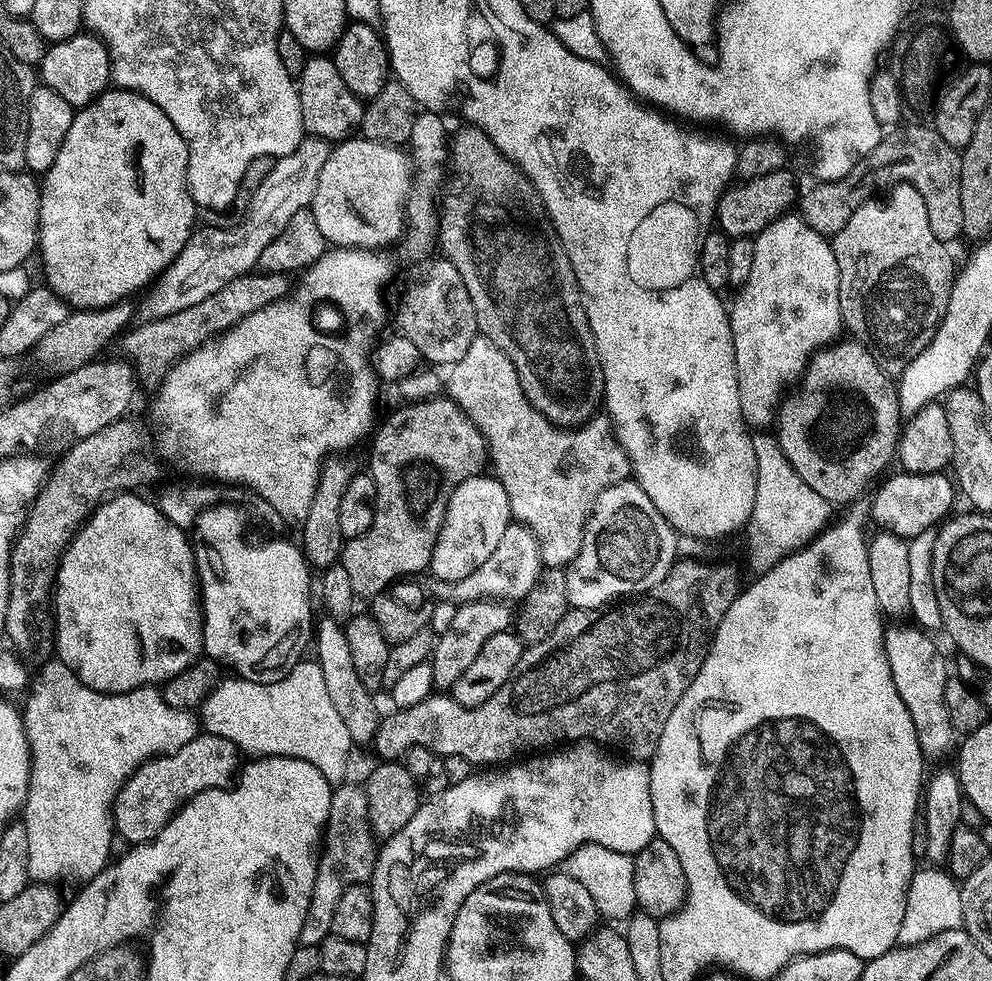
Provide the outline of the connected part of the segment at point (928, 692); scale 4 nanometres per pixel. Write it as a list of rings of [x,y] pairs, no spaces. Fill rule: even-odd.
[[[892,622],[885,627],[884,653],[890,666],[890,678],[894,678],[894,690],[898,690],[898,698],[902,698],[906,710],[910,710],[910,722],[914,722],[920,749],[925,757],[932,758],[942,755],[954,739],[950,710],[946,710],[946,682],[950,669],[930,637],[922,629],[904,623],[908,622]]]

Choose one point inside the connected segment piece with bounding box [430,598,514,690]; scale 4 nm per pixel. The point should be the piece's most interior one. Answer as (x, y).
(474, 623)

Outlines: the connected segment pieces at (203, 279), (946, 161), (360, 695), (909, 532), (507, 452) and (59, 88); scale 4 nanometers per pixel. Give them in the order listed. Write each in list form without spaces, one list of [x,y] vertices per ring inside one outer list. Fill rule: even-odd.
[[[308,136],[294,151],[273,163],[270,174],[266,174],[266,182],[258,186],[251,204],[243,213],[241,224],[239,221],[231,228],[209,226],[201,232],[200,229],[193,231],[178,258],[159,277],[156,293],[149,298],[141,314],[139,311],[139,319],[147,322],[178,314],[178,310],[186,310],[186,306],[194,306],[210,298],[210,294],[218,294],[218,290],[234,282],[234,278],[249,275],[259,265],[262,250],[266,250],[266,246],[286,230],[286,222],[290,222],[298,210],[311,205],[318,186],[318,174],[322,174],[322,166],[326,166],[332,149],[329,141]]]
[[[928,126],[928,128],[904,128],[904,129],[903,128],[904,127],[901,127],[899,130],[896,130],[896,131],[901,130],[901,132],[896,132],[896,133],[893,134],[893,136],[885,135],[883,137],[883,139],[881,139],[881,142],[877,146],[877,148],[875,148],[874,151],[871,152],[869,156],[865,156],[864,159],[859,160],[859,162],[857,162],[857,164],[855,166],[853,166],[853,168],[850,170],[850,174],[846,174],[840,180],[826,180],[826,181],[823,181],[823,182],[813,183],[813,185],[814,185],[813,188],[810,189],[809,192],[805,194],[805,196],[804,196],[804,193],[803,193],[803,195],[801,195],[799,197],[799,200],[798,200],[799,215],[803,218],[803,220],[806,223],[809,224],[810,227],[813,228],[813,230],[815,232],[817,232],[818,234],[822,234],[823,236],[825,236],[825,238],[831,238],[833,236],[836,236],[838,234],[838,230],[842,230],[842,226],[846,226],[846,222],[850,222],[850,214],[854,214],[854,210],[858,210],[858,206],[862,206],[864,203],[866,203],[867,200],[873,199],[873,196],[874,196],[875,192],[872,192],[872,191],[874,191],[875,188],[884,188],[883,190],[888,190],[888,189],[891,189],[892,185],[894,185],[894,184],[909,184],[910,186],[914,186],[914,190],[918,190],[918,194],[922,194],[922,198],[926,202],[926,210],[930,214],[930,230],[934,230],[934,234],[937,236],[937,238],[939,238],[940,240],[945,241],[945,242],[953,242],[952,240],[956,240],[958,238],[961,239],[961,236],[962,236],[962,233],[963,233],[963,230],[964,230],[964,219],[962,218],[962,162],[960,161],[960,152],[954,146],[950,146],[950,142],[946,142],[946,138],[942,138],[940,135],[938,135],[936,133],[935,127]]]
[[[327,618],[315,625],[314,628],[314,659],[316,665],[322,670],[323,681],[326,682],[326,690],[330,693],[330,702],[338,709],[342,722],[346,722],[346,728],[350,730],[350,738],[353,745],[371,745],[376,738],[376,731],[382,719],[382,712],[376,709],[376,700],[373,693],[358,678],[358,666],[354,666],[354,657],[350,652],[350,642],[346,640],[346,634],[341,621],[336,618]]]
[[[900,470],[897,473],[897,476],[889,475],[876,497],[870,500],[870,516],[873,521],[876,519],[875,527],[905,538],[933,531],[953,511],[952,503],[958,500],[953,481],[949,477],[947,480],[944,472],[914,474]]]
[[[479,334],[474,338],[474,342],[470,342],[470,347],[466,349],[466,354],[462,354],[462,358],[456,364],[451,365],[449,372],[452,373],[446,376],[447,395],[460,405],[460,408],[478,426],[478,430],[484,435],[484,439],[488,441],[489,459],[492,467],[494,466],[492,470],[500,485],[506,490],[513,519],[519,523],[524,523],[535,533],[540,546],[541,563],[547,569],[561,569],[565,567],[569,562],[576,559],[581,548],[581,542],[584,540],[584,527],[587,524],[588,517],[591,516],[592,508],[596,504],[598,496],[602,494],[603,490],[609,489],[610,486],[614,486],[618,482],[627,480],[632,476],[632,463],[628,460],[628,454],[618,440],[615,425],[604,414],[598,414],[589,419],[587,423],[575,428],[563,428],[560,425],[552,424],[526,398],[526,394],[522,390],[522,382],[518,382],[518,370],[514,366],[514,362],[510,362],[510,358],[506,358],[506,354],[502,354],[502,350],[498,350],[498,346],[494,346],[494,342],[490,342],[486,337]]]
[[[77,34],[65,41],[49,43],[38,65],[43,87],[54,90],[72,104],[73,109],[85,108],[109,87],[112,79],[112,57],[108,45],[96,34]]]

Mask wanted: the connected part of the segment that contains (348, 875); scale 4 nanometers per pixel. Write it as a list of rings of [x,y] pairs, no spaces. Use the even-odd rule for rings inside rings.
[[[359,783],[333,787],[328,827],[322,837],[320,865],[316,867],[315,888],[311,894],[311,907],[308,908],[303,930],[298,937],[301,945],[318,946],[325,937],[331,935],[335,907],[342,894],[354,883],[371,881],[378,855],[378,844],[375,842],[368,821],[368,799],[363,787]]]

